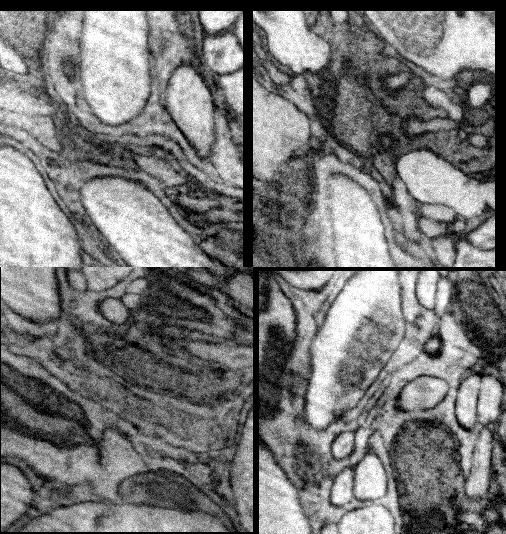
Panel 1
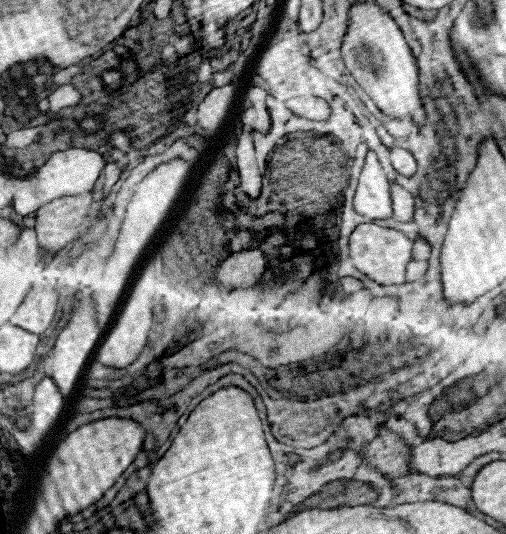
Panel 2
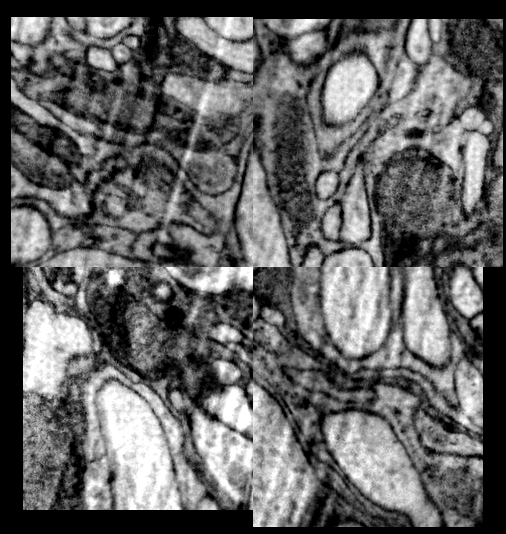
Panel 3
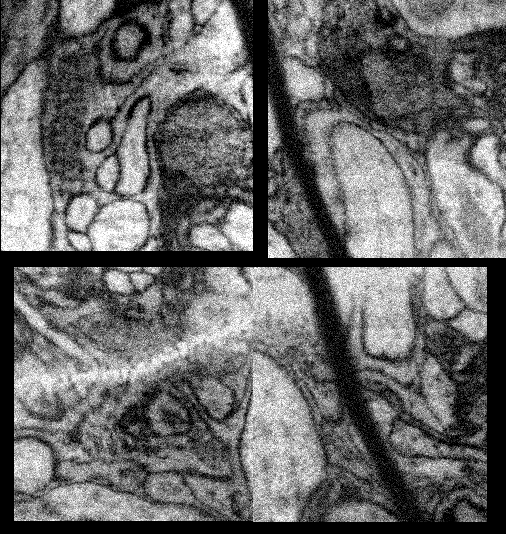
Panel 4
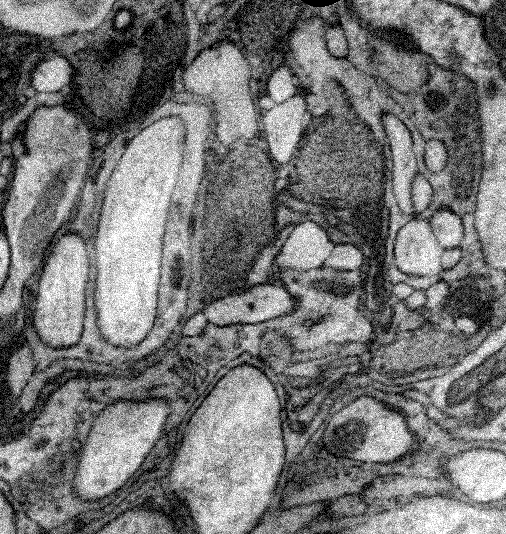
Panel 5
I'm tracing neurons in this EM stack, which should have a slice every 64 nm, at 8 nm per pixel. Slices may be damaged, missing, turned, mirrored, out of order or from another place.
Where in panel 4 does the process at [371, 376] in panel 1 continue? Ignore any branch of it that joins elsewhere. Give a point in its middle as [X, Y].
[127, 38]

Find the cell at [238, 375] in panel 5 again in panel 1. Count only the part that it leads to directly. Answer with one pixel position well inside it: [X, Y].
[23, 248]

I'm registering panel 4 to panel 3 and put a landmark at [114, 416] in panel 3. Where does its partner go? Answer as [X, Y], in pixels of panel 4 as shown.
[352, 168]

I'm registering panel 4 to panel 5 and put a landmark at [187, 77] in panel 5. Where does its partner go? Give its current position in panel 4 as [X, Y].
[319, 75]

